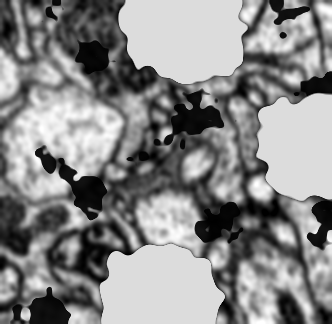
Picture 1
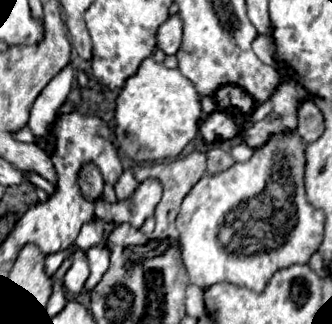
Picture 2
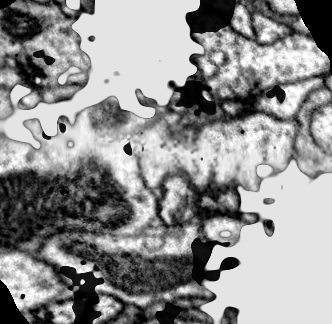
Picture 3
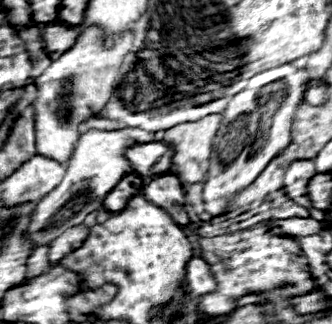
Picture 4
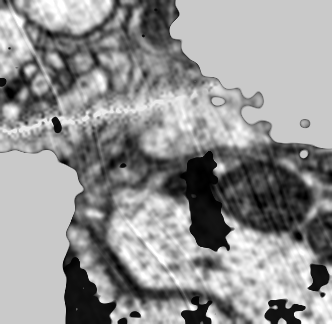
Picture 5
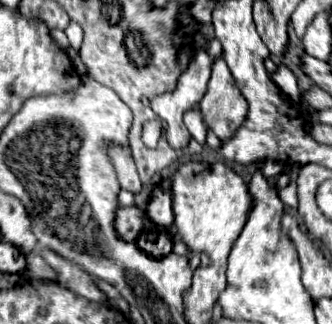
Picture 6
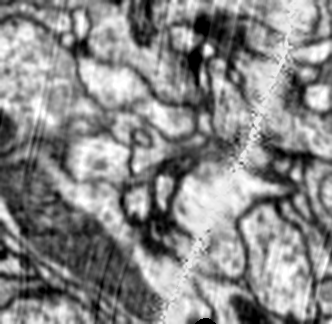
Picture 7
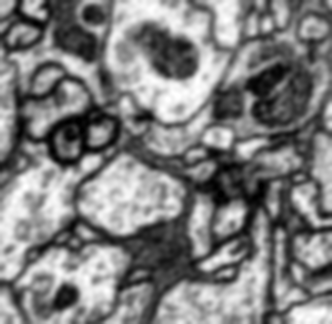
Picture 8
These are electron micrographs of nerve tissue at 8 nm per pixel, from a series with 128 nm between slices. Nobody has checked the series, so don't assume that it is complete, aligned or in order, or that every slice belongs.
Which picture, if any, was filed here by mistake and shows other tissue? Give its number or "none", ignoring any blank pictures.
5

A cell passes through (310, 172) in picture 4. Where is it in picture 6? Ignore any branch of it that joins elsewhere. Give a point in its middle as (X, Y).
(276, 134)

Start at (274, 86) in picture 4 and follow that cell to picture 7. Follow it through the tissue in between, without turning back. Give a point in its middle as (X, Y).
(113, 87)

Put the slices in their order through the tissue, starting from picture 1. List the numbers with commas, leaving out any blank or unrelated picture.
1, 8, 2, 6, 7, 3, 4

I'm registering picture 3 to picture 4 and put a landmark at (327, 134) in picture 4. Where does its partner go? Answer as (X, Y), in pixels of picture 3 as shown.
(66, 28)

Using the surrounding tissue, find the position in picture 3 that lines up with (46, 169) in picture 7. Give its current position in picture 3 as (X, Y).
(80, 215)

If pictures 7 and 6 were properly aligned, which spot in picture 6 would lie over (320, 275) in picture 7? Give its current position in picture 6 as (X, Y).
(315, 298)

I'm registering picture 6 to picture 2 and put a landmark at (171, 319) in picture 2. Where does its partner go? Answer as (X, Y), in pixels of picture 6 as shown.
(74, 31)

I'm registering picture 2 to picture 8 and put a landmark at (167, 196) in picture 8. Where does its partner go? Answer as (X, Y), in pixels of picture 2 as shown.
(138, 138)

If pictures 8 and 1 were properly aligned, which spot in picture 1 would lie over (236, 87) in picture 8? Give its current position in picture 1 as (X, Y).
(106, 76)

